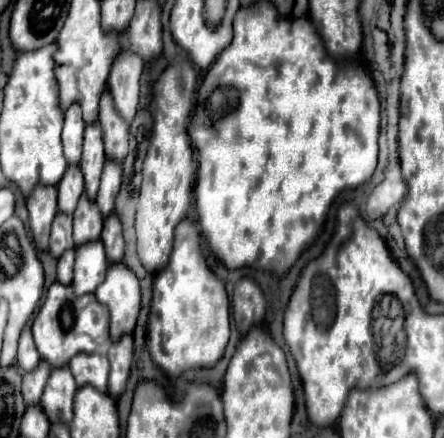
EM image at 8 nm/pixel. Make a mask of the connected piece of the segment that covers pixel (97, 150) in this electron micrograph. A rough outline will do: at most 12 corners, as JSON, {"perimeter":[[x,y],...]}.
{"perimeter":[[99,124],[85,128],[81,172],[93,202],[105,164]]}

